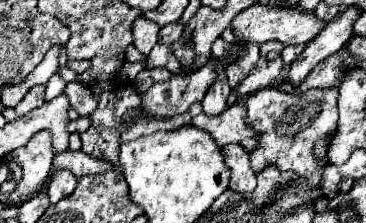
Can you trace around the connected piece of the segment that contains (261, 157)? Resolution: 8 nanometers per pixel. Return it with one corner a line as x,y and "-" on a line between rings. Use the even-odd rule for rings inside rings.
274,87
260,89
252,93
244,105
248,111
246,123
260,135
258,147
254,149
250,163
256,173
264,171
268,165
276,165
280,171
292,171
298,177
304,177
310,189
318,189
322,169
328,165
326,161
318,161
312,153
312,147
318,137
334,133
334,125
338,121
338,89
310,89
310,93
302,95
288,95
278,93
-
274,127
274,133
272,133

